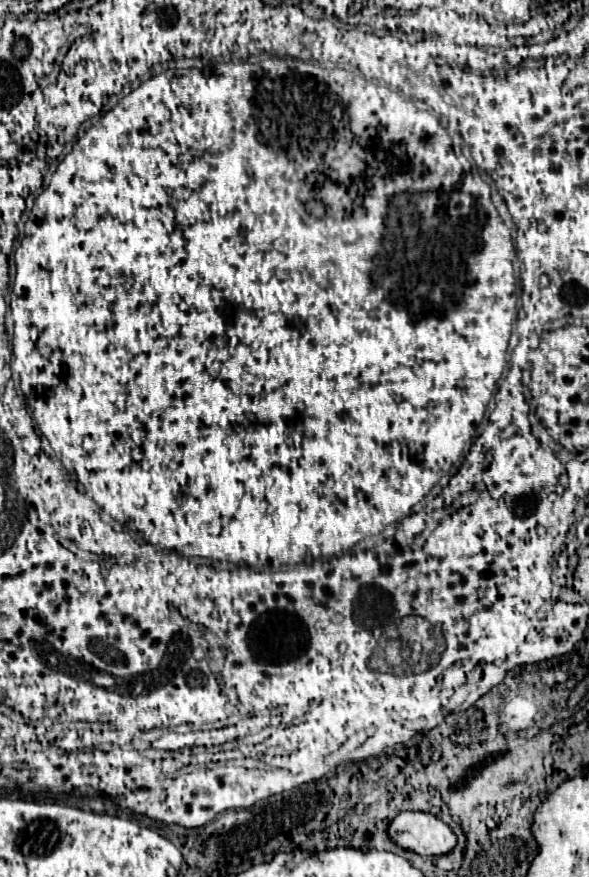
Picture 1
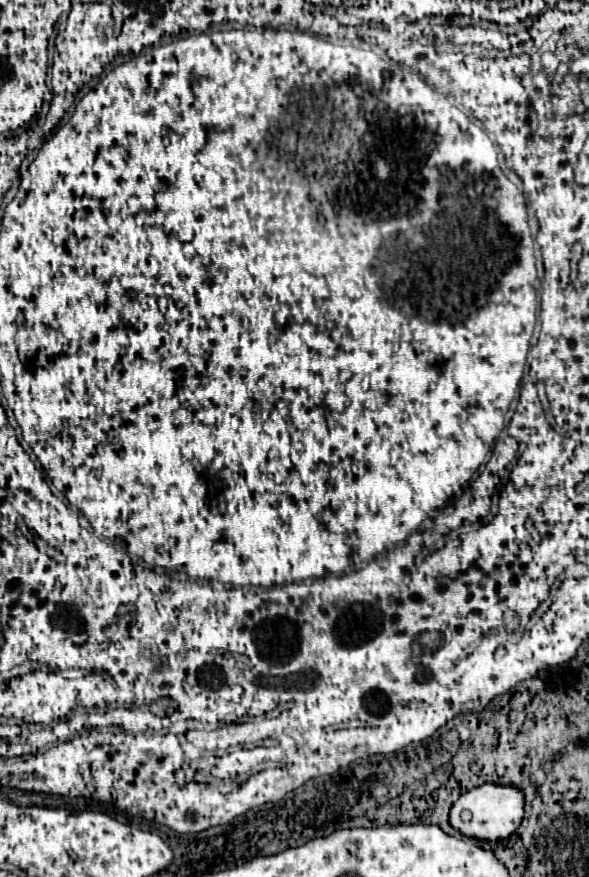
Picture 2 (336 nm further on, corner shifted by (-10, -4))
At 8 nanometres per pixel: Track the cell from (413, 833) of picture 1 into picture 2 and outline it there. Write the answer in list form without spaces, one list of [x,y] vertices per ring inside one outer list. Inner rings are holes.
[[[486,783],[468,793],[464,793],[450,807],[450,825],[466,837],[482,841],[502,841],[510,837],[520,825],[524,815],[524,795],[512,785],[494,785]]]

